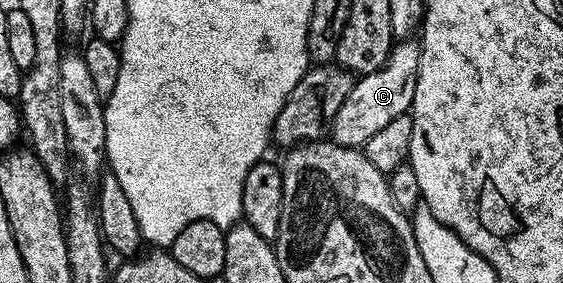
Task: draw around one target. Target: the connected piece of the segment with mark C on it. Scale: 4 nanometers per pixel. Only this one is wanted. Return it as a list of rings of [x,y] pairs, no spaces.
[[[417,39],[400,40],[391,48],[384,66],[367,76],[358,76],[355,79],[352,90],[348,98],[344,98],[340,110],[336,110],[334,123],[330,125],[328,132],[334,143],[344,146],[345,148],[361,149],[368,142],[368,138],[373,138],[383,126],[388,126],[388,122],[394,121],[395,118],[407,115],[409,113],[414,95],[416,94],[416,78],[422,65],[422,50]]]

